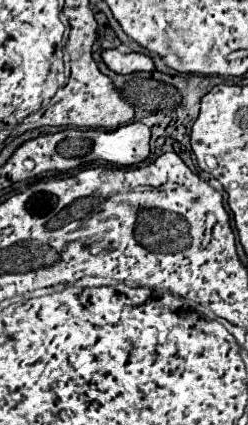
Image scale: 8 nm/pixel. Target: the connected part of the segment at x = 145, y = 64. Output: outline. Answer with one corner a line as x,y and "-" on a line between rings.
119,50
103,52
105,64
117,74
133,74
133,72
155,72
155,62
149,54
121,54

